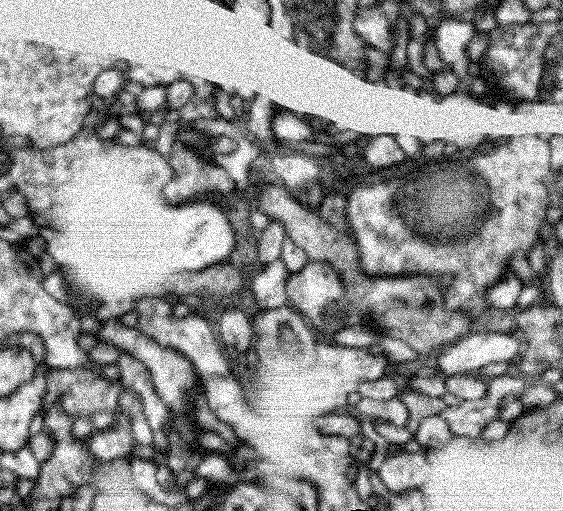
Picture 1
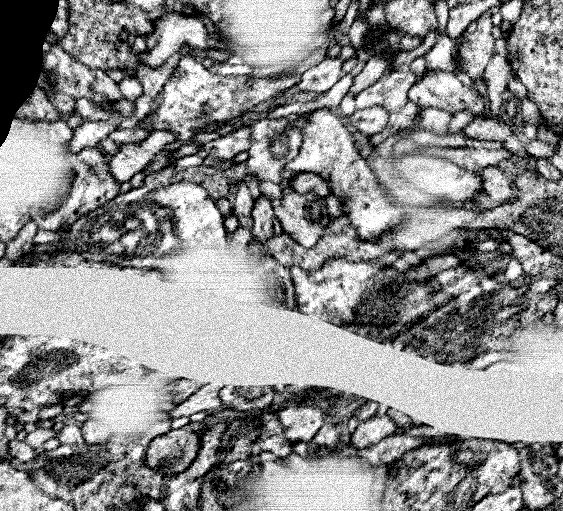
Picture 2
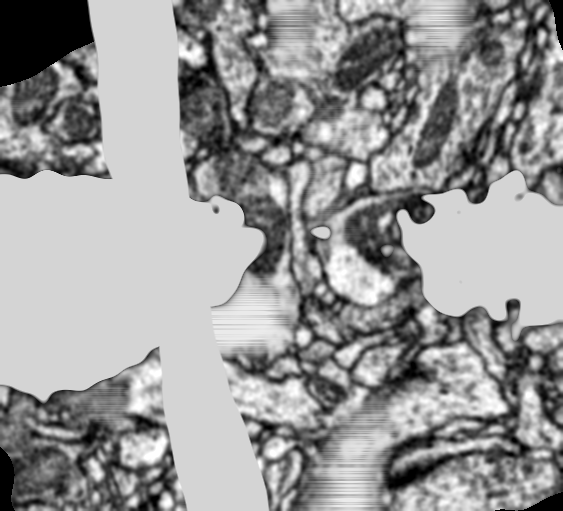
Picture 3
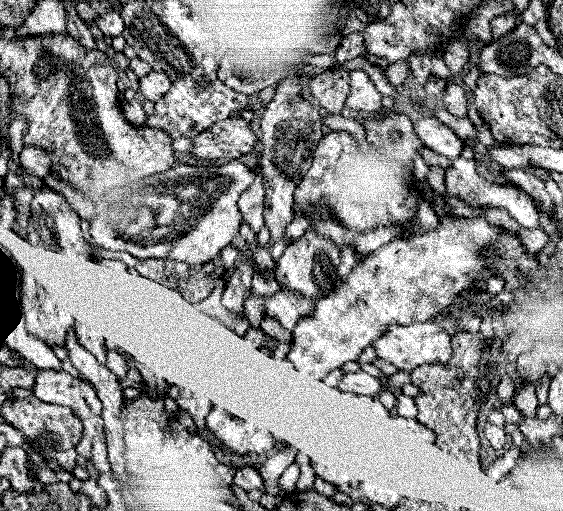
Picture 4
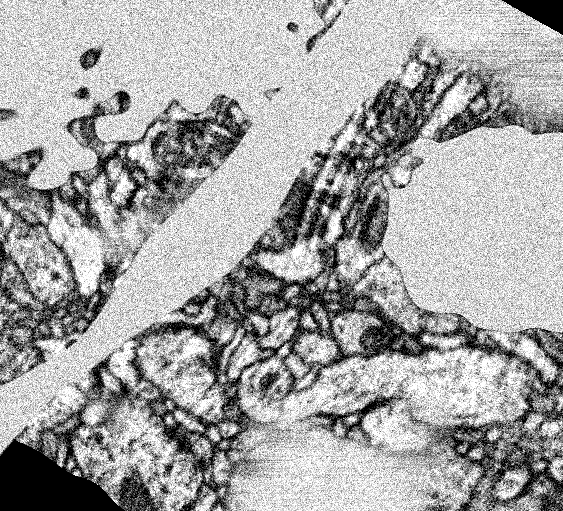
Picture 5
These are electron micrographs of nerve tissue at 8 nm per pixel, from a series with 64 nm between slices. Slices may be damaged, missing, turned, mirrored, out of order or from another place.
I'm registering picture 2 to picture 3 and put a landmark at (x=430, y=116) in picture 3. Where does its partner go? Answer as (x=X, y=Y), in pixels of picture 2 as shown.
(x=40, y=382)

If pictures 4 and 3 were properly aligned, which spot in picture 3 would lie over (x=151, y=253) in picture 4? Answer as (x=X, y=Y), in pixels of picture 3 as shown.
(x=411, y=272)

